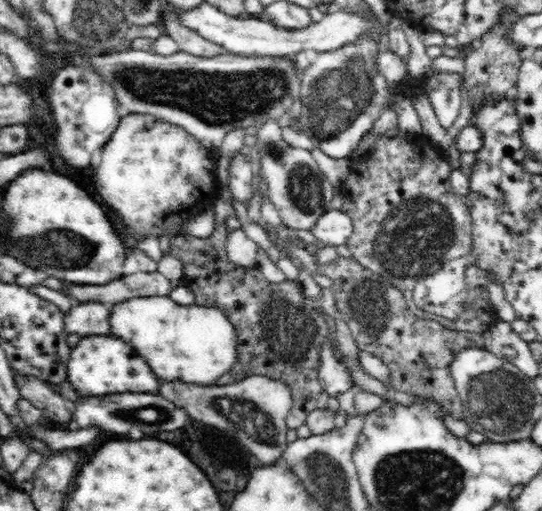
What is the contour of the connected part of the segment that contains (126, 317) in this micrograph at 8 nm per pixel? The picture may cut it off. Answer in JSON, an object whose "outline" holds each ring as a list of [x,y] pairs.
{"outline":[[[169,296],[134,297],[112,307],[110,315],[111,335],[127,340],[139,352],[152,371],[166,381],[182,381],[185,384],[210,386],[221,376],[228,373],[236,359],[236,331],[226,313],[216,307],[200,307],[198,304],[178,305]]]}

